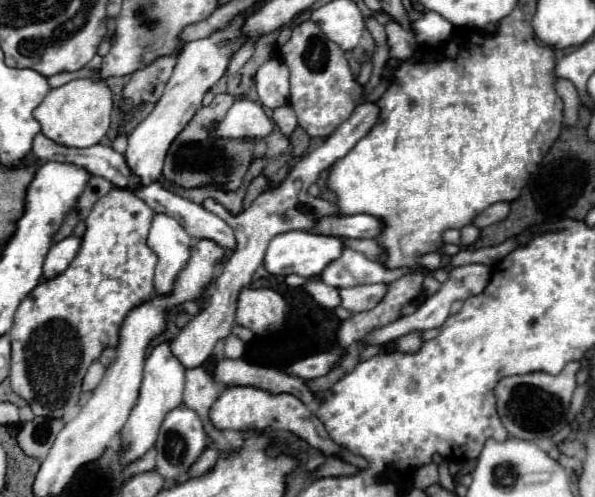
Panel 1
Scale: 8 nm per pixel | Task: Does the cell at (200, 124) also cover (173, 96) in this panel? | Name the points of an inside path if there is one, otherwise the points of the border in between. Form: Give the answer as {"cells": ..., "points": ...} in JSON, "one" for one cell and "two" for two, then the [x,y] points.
{"cells":"two","points":[[162,182],[163,165],[172,142],[203,105]]}

